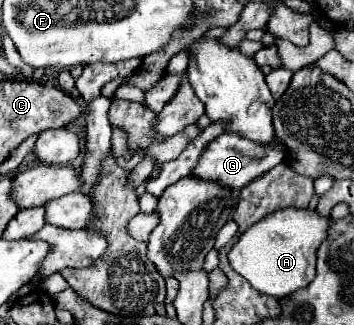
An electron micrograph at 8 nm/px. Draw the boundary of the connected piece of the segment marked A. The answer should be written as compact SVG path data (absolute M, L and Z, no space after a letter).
M288 207L284 211L276 211L270 217L258 221L254 227L250 227L232 247L228 259L234 271L248 279L248 283L256 291L282 299L306 287L314 279L316 249L326 239L328 225L330 223L326 217L320 217L316 211L310 209Z

